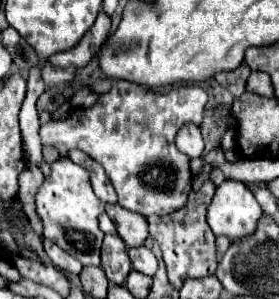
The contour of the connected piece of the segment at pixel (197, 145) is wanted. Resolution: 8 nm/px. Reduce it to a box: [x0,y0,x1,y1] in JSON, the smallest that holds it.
[176,123,204,157]

